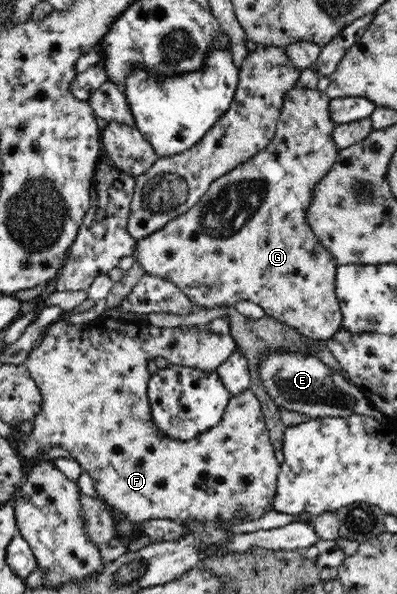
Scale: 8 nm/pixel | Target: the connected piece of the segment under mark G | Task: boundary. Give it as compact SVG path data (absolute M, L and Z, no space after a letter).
M297 83L286 91L282 99L282 106L278 122L276 123L276 132L273 139L269 142L264 150L256 153L247 161L241 162L235 169L229 171L225 175L218 177L201 197L199 201L190 207L184 214L173 218L166 223L161 229L155 231L145 237L143 240L137 240L137 251L134 258L137 263L145 270L145 274L159 277L171 281L177 285L186 297L194 304L195 309L212 309L215 307L231 307L236 306L241 301L249 301L259 305L265 314L282 321L285 325L294 327L301 335L313 340L326 340L333 337L342 325L342 314L340 311L340 302L336 297L336 281L337 281L337 261L327 252L325 248L319 246L317 238L313 230L306 224L306 209L309 207L313 197L314 185L331 169L333 162L337 159L339 148L333 141L332 129L336 123L330 118L329 111L330 97L326 92L320 90L309 89Z

